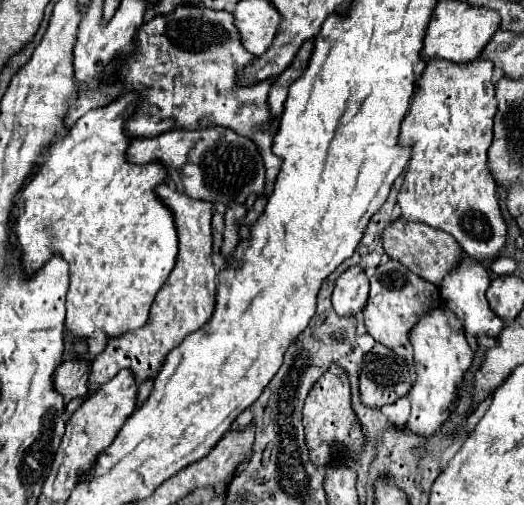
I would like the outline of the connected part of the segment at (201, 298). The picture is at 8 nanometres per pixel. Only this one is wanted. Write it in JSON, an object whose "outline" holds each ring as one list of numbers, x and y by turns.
{"outline":[[168,183,156,185,156,193,160,201,164,201,164,205,172,211,176,221,178,231,176,265,154,297,148,323,136,331,124,333,122,337,108,339,104,353,100,353,92,361,90,393,94,393,102,383,112,379,120,369,130,369,136,375,138,383,156,375,168,351,178,347,186,335,200,329,212,317,214,311,218,271,214,269,212,263,212,229,210,229,212,205,208,201,196,201,184,197,184,193,176,193,176,189,172,189,172,185]]}

